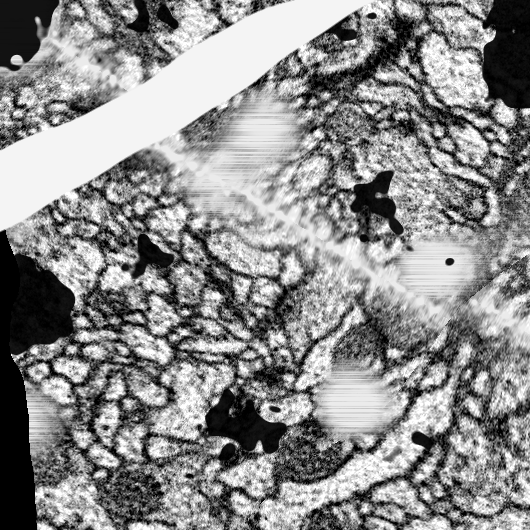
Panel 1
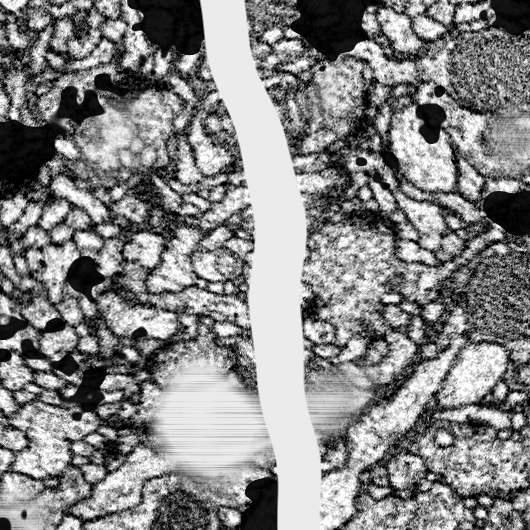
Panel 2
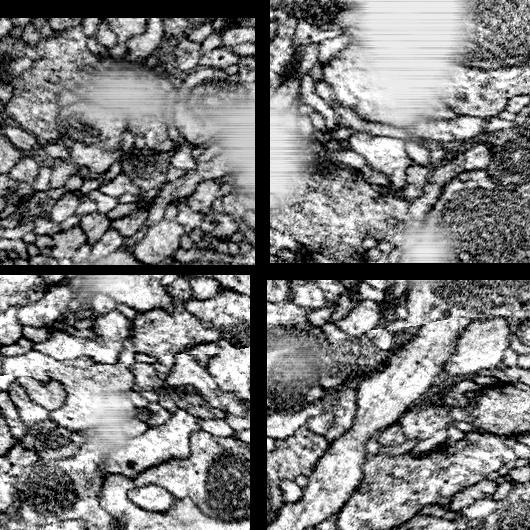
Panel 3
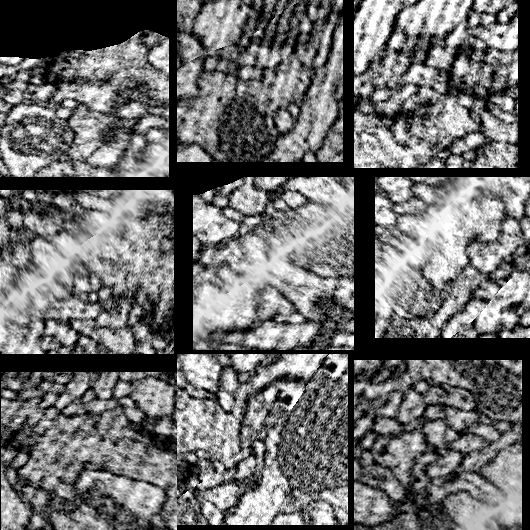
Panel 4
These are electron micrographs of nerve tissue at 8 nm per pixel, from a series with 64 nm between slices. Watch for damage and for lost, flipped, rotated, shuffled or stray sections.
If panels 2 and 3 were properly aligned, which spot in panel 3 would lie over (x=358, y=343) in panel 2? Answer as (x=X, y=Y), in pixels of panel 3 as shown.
(x=342, y=308)

